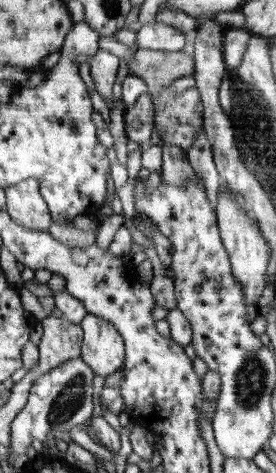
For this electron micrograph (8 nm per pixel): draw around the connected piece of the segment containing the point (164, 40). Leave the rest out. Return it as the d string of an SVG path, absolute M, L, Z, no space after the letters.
M152 21L144 23L136 33L136 45L147 50L176 52L184 49L186 37L172 26Z

